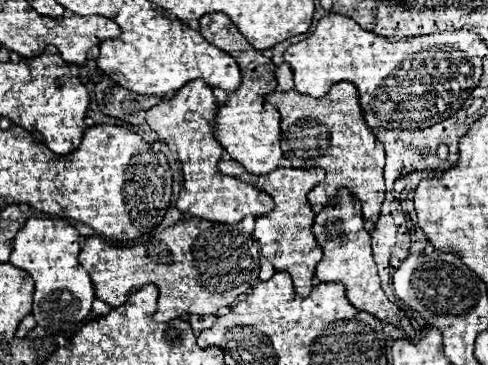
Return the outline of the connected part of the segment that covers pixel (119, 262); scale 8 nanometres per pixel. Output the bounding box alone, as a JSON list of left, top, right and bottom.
[79,218,261,322]

